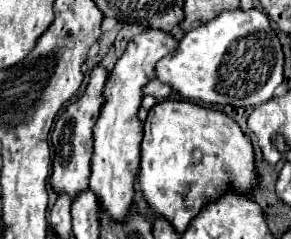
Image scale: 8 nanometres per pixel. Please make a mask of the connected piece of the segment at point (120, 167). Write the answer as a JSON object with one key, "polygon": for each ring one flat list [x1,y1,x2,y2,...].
{"polygon":[[148,28,130,40,126,52,116,62,104,86,104,106,100,118,94,126,94,156,92,156,92,176,90,190,98,196,100,206,112,214,114,220,124,220,132,198,134,198,134,178,140,164,140,142,142,142,142,122,138,120,138,110,144,98,144,86,156,78,156,64,178,46,178,40,162,30]]}

